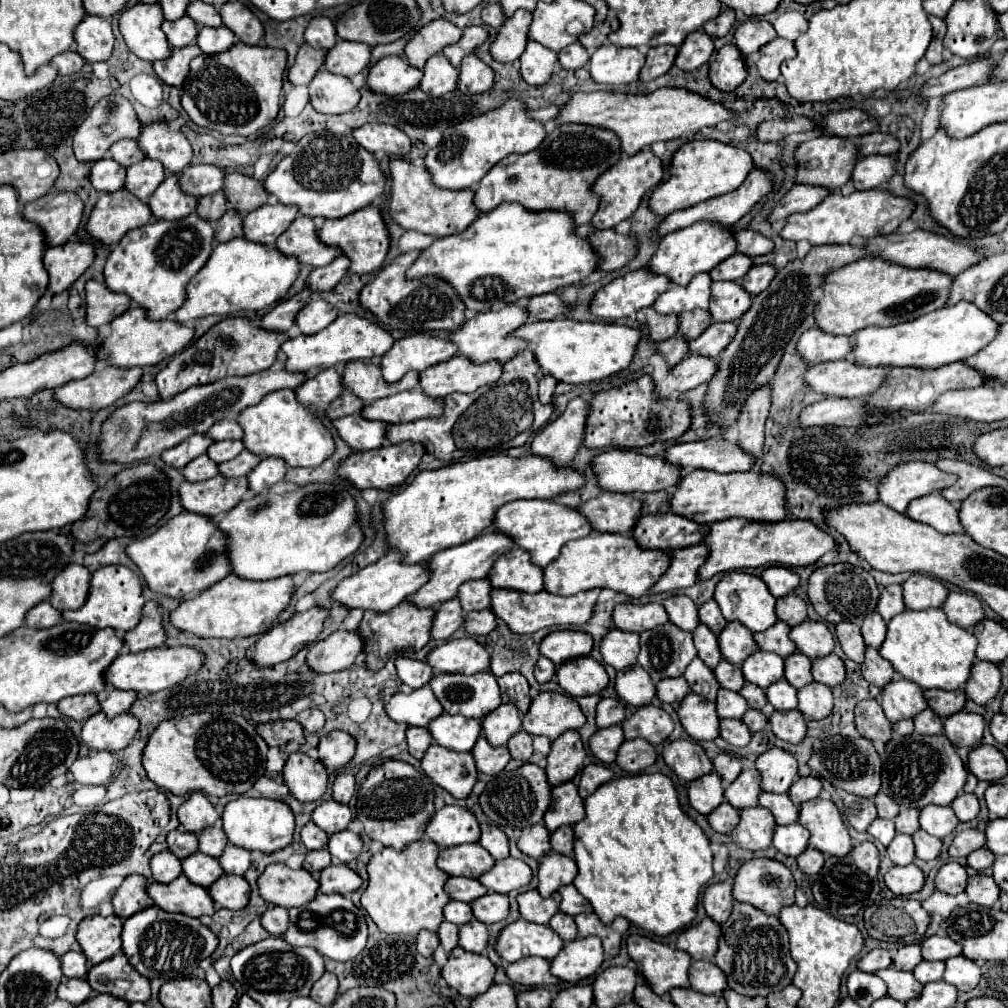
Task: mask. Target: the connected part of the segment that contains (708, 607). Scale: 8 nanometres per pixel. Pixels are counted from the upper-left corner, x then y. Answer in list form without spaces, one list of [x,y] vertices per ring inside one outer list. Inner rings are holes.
[[[714,599],[708,601],[708,603],[704,603],[704,605],[698,609],[698,613],[700,613],[700,621],[702,621],[704,625],[708,625],[716,635],[726,627],[726,619],[722,617],[720,607],[718,607],[718,603],[716,603]]]

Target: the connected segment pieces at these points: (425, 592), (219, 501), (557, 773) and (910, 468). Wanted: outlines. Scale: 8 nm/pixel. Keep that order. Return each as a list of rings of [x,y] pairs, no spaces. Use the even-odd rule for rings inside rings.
[[[486,531],[486,533],[478,535],[478,539],[472,539],[470,543],[462,543],[462,547],[450,547],[446,551],[438,551],[438,555],[434,555],[434,559],[430,559],[426,563],[426,567],[430,571],[430,579],[414,595],[410,595],[410,601],[420,609],[428,609],[428,607],[436,607],[448,599],[454,599],[456,591],[462,583],[472,581],[472,579],[486,579],[494,561],[502,553],[510,551],[512,545],[514,543],[506,535]]]
[[[216,475],[202,483],[184,481],[178,487],[180,503],[184,511],[206,515],[206,517],[222,517],[226,515],[248,491],[246,477],[240,479],[226,479]]]
[[[566,731],[552,743],[552,753],[548,755],[546,775],[550,785],[562,785],[576,777],[584,769],[586,749],[580,741],[578,731]]]
[[[910,461],[892,467],[878,483],[878,499],[898,513],[906,513],[912,499],[950,487],[956,477],[940,471],[932,463]]]

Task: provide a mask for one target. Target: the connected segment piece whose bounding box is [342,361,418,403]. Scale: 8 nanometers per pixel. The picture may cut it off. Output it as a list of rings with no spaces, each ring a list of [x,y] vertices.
[[[352,361],[352,363],[346,363],[344,367],[342,385],[344,389],[352,391],[364,403],[372,403],[376,399],[390,397],[394,393],[418,389],[418,373],[410,371],[398,383],[386,383],[382,379],[378,365],[364,363],[364,361]]]

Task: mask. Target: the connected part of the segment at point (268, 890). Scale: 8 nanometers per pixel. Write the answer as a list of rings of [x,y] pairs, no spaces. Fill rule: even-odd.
[[[272,863],[258,879],[260,895],[266,903],[280,907],[300,907],[318,893],[318,879],[306,869],[290,869],[284,863]]]

